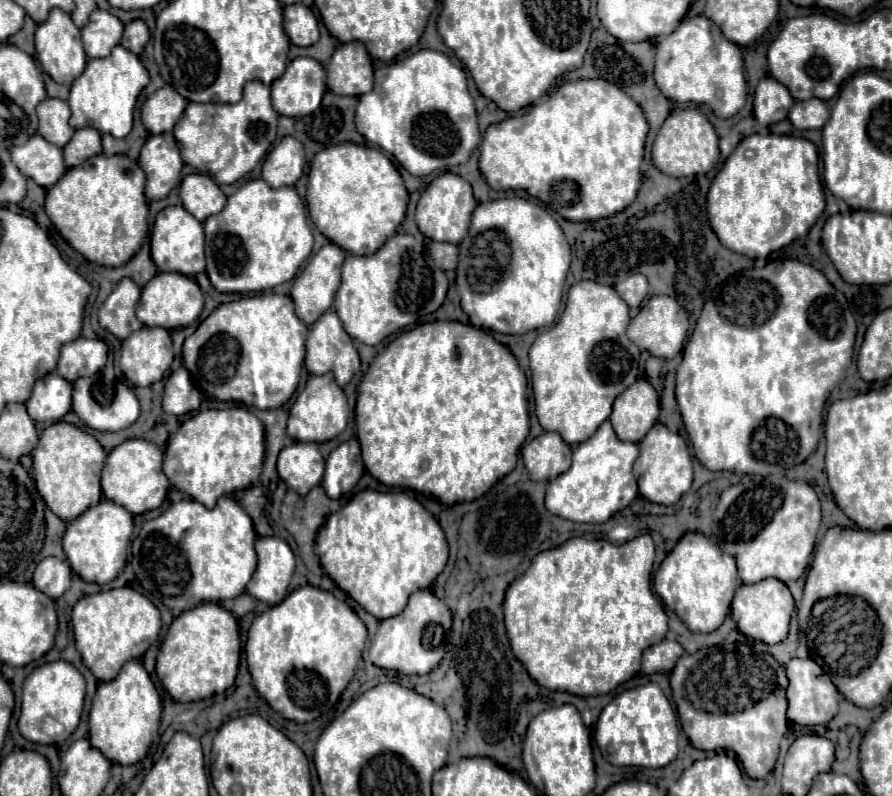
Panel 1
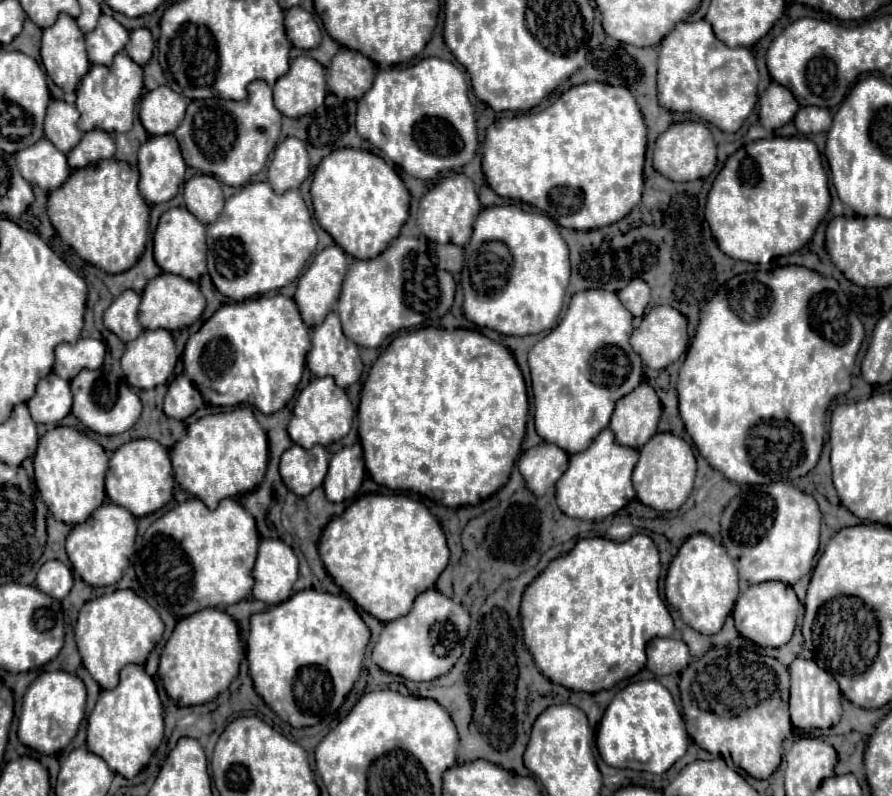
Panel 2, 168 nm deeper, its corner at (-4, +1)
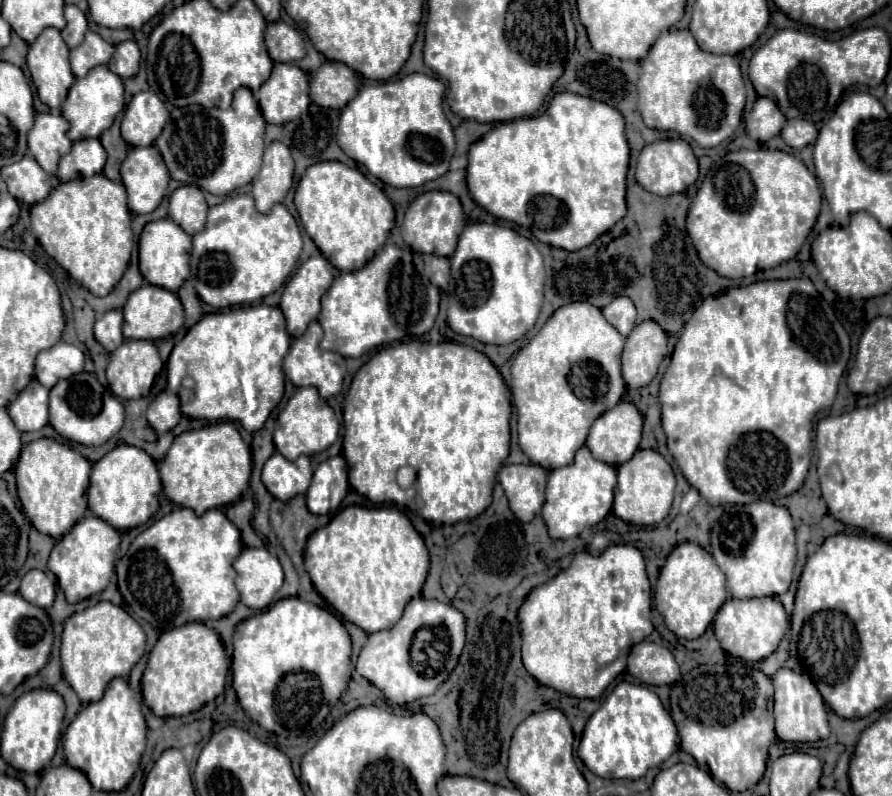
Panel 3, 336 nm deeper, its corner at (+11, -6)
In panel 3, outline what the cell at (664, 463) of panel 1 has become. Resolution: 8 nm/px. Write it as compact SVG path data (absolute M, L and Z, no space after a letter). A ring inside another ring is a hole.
M638 449L632 461L618 465L618 485L614 489L614 515L634 525L660 523L668 513L674 499L676 477L670 463L654 449Z

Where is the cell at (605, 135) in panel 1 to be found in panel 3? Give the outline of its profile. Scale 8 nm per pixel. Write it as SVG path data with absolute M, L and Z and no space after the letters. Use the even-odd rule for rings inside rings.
M564 91L564 93L558 93L558 95L552 97L548 109L542 115L538 115L538 117L520 117L520 119L514 119L514 121L508 121L508 123L500 123L492 131L488 131L480 141L472 143L472 147L468 151L468 177L466 177L466 183L468 183L472 199L478 205L482 205L486 211L490 211L494 217L514 221L514 223L518 223L522 227L528 227L532 231L532 235L542 243L548 243L552 247L560 247L560 249L566 249L566 251L578 251L582 247L588 247L596 237L606 233L614 223L624 219L626 209L628 209L626 207L628 159L630 159L630 149L628 149L628 141L626 141L626 135L624 135L624 117L622 117L622 113L616 107L608 105L608 103Z

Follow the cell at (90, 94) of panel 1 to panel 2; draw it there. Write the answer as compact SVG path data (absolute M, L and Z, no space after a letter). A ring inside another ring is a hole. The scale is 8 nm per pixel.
M119 52L113 60L113 66L91 66L89 74L77 86L77 110L81 114L79 128L81 132L91 132L101 128L105 132L127 132L133 126L135 102L143 88L143 70L135 66L125 52Z

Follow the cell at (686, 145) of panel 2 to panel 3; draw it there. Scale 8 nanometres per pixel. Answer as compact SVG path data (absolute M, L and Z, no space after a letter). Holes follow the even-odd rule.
M662 139L642 149L638 157L636 181L654 195L674 195L686 191L698 179L698 159L684 139Z

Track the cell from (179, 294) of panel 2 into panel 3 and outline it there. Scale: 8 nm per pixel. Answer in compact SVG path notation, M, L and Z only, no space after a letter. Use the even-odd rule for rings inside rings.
M148 283L130 293L126 305L122 307L122 313L124 313L122 333L126 339L150 339L152 341L152 339L168 337L168 335L174 335L184 323L184 307L178 295L168 289L148 285Z

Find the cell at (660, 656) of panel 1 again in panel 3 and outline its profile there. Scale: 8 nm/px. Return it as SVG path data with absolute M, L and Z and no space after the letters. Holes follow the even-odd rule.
M642 641L628 655L628 673L646 685L672 685L680 679L674 655L656 643Z

